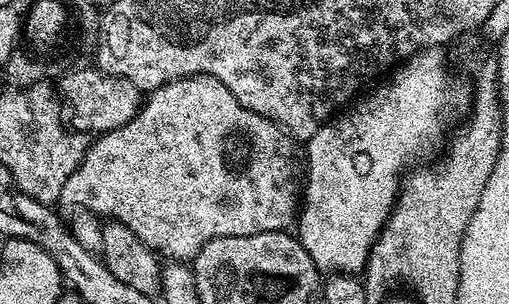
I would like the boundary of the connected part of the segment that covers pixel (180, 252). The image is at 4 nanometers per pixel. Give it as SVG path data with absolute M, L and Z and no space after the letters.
M202 73L194 77L180 77L178 81L160 85L158 89L152 90L144 98L144 104L130 122L117 130L100 134L94 141L97 142L94 145L92 142L88 146L81 166L71 175L71 179L67 179L61 192L62 198L66 202L74 201L77 207L96 213L102 218L121 221L127 227L131 227L131 231L135 231L135 235L139 235L150 249L161 255L166 253L166 258L175 261L192 262L199 255L199 251L203 251L203 247L216 237L242 237L243 235L259 235L267 231L288 230L292 221L294 224L299 213L299 206L303 201L303 182L307 175L302 150L291 145L283 149L281 143L287 143L287 141L281 139L281 126L277 122L243 107L237 96L226 85L219 83L219 79Z

